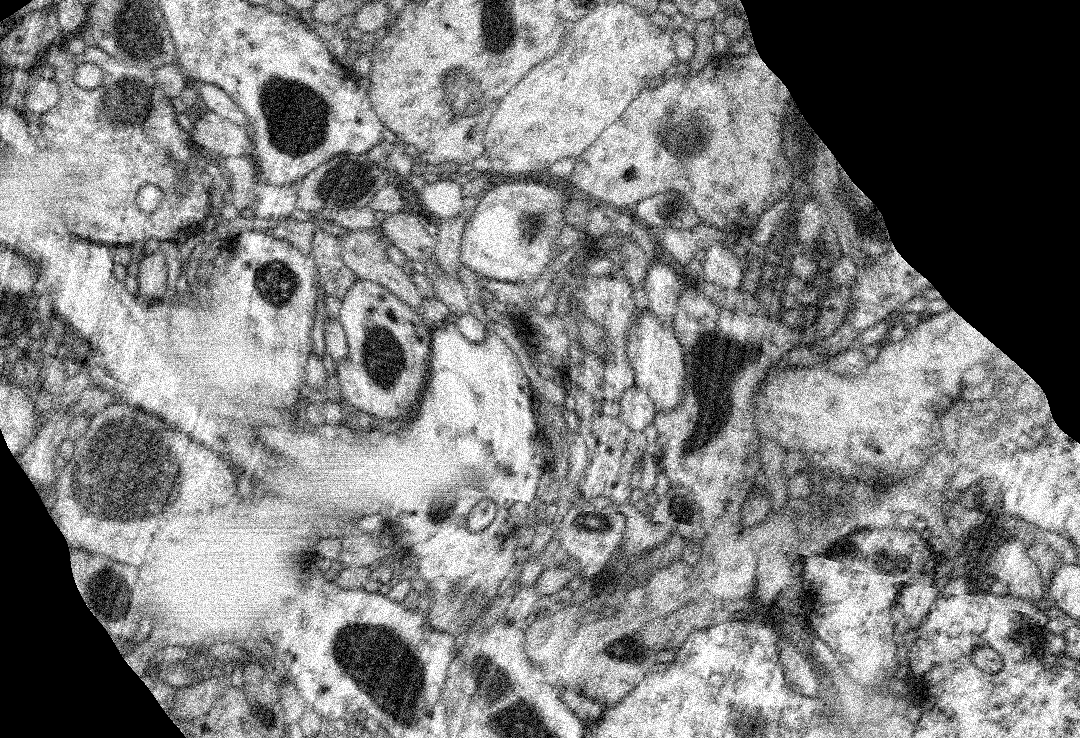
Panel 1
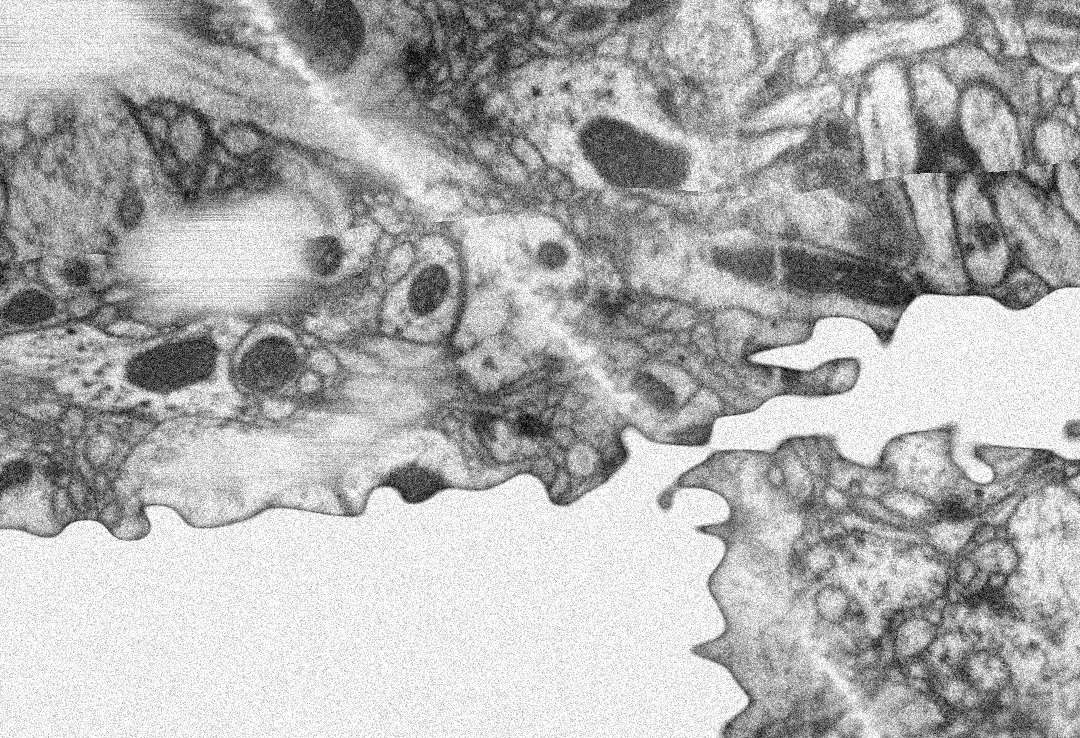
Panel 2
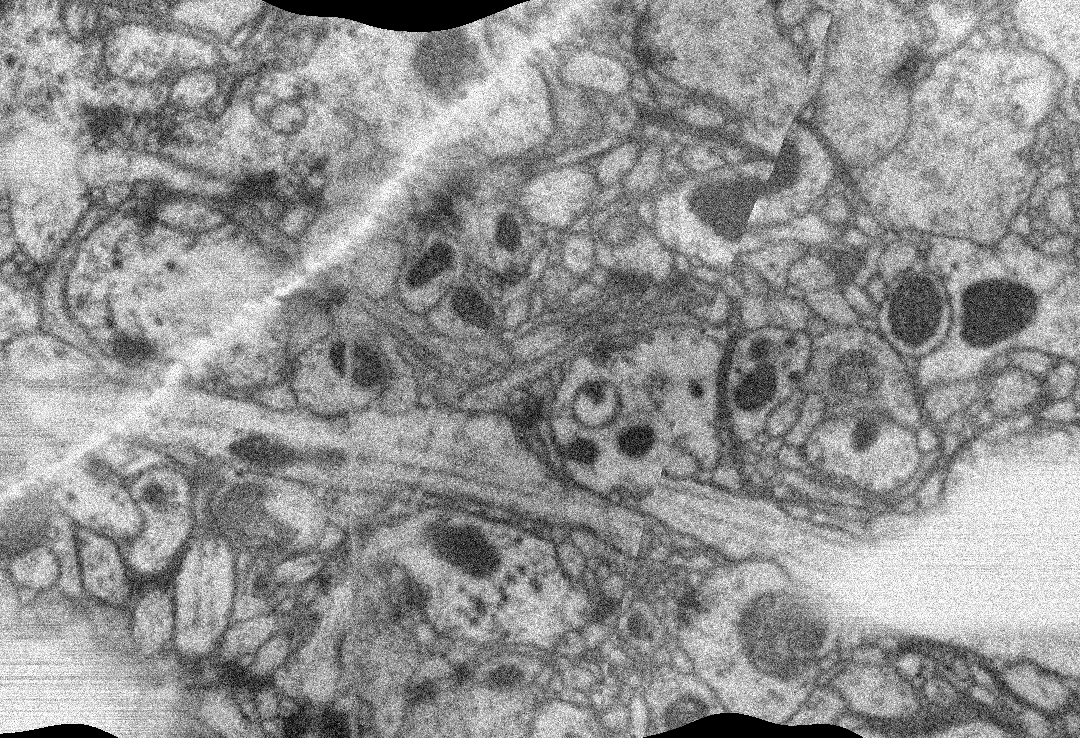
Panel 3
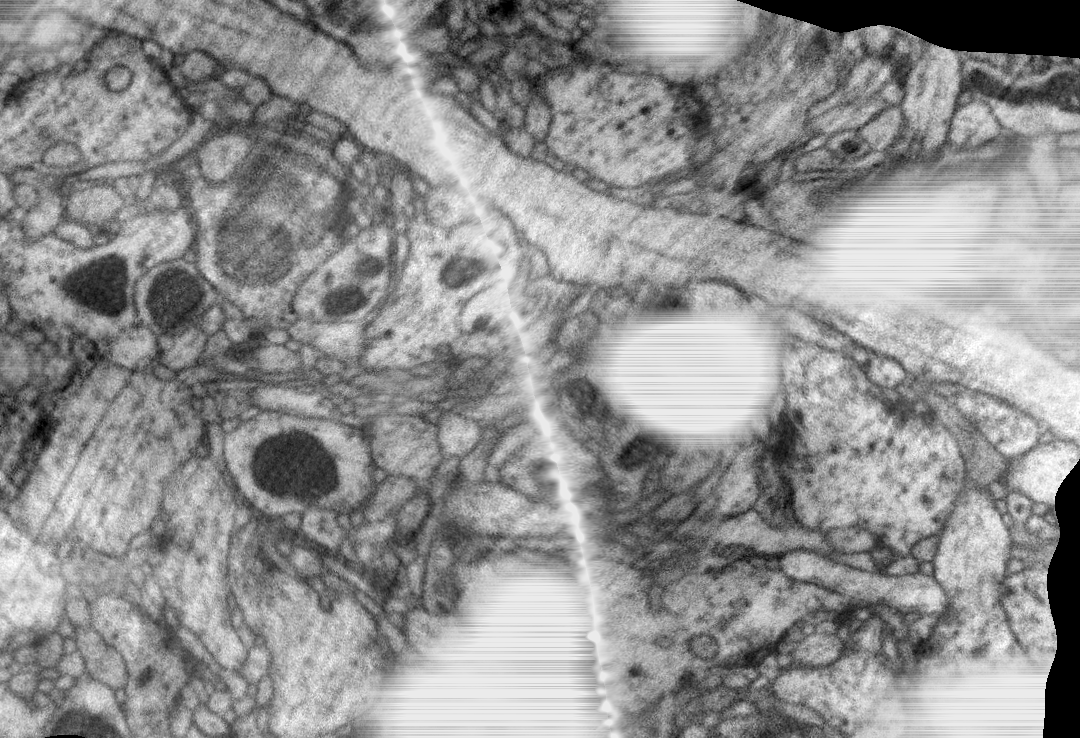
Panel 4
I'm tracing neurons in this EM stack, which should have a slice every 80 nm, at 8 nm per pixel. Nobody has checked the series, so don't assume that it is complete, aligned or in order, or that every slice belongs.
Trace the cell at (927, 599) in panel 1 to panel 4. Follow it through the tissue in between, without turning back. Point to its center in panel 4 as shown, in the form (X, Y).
(818, 651)

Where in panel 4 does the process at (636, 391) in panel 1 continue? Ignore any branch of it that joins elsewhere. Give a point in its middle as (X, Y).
(458, 435)

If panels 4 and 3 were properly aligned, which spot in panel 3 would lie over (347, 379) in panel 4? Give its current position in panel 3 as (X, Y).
(706, 308)

